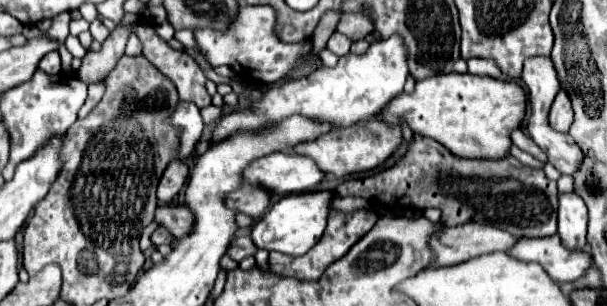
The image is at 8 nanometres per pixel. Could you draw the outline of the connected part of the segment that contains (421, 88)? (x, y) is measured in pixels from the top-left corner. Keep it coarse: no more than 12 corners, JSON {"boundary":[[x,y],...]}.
{"boundary":[[446,73],[380,113],[464,159],[504,159],[516,81]]}

